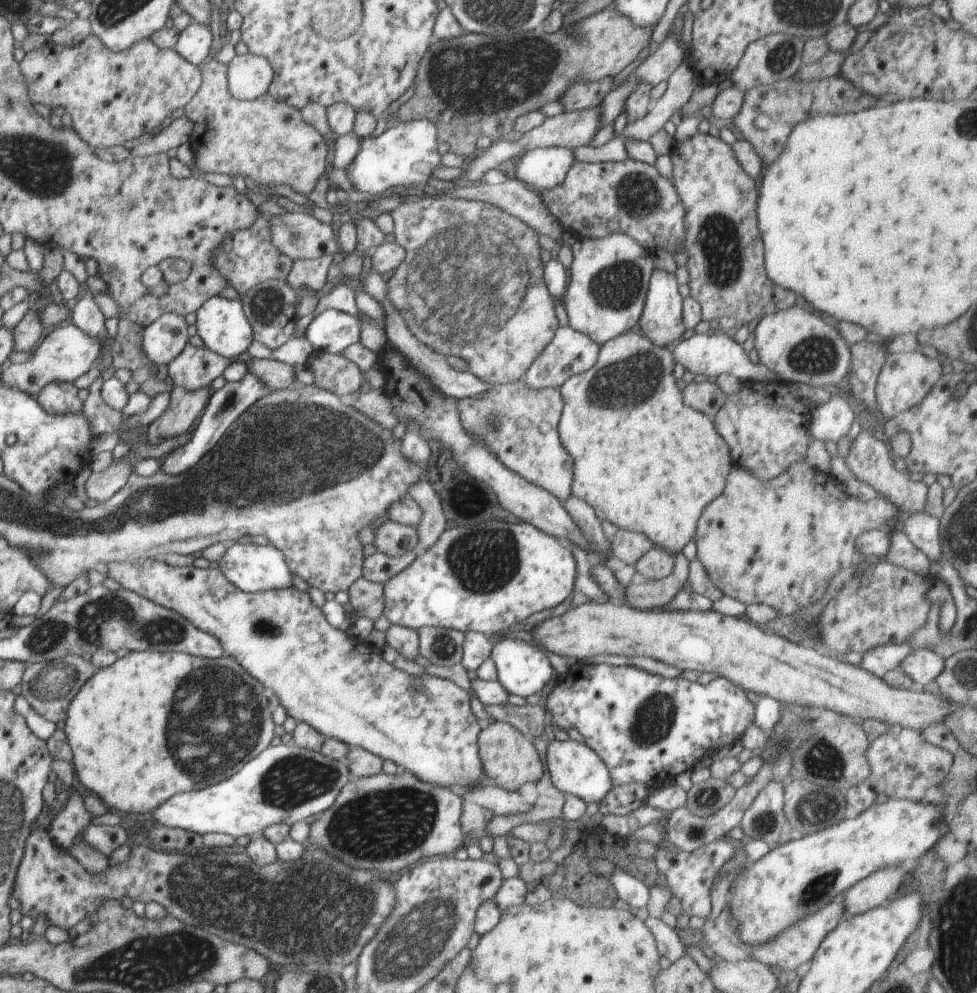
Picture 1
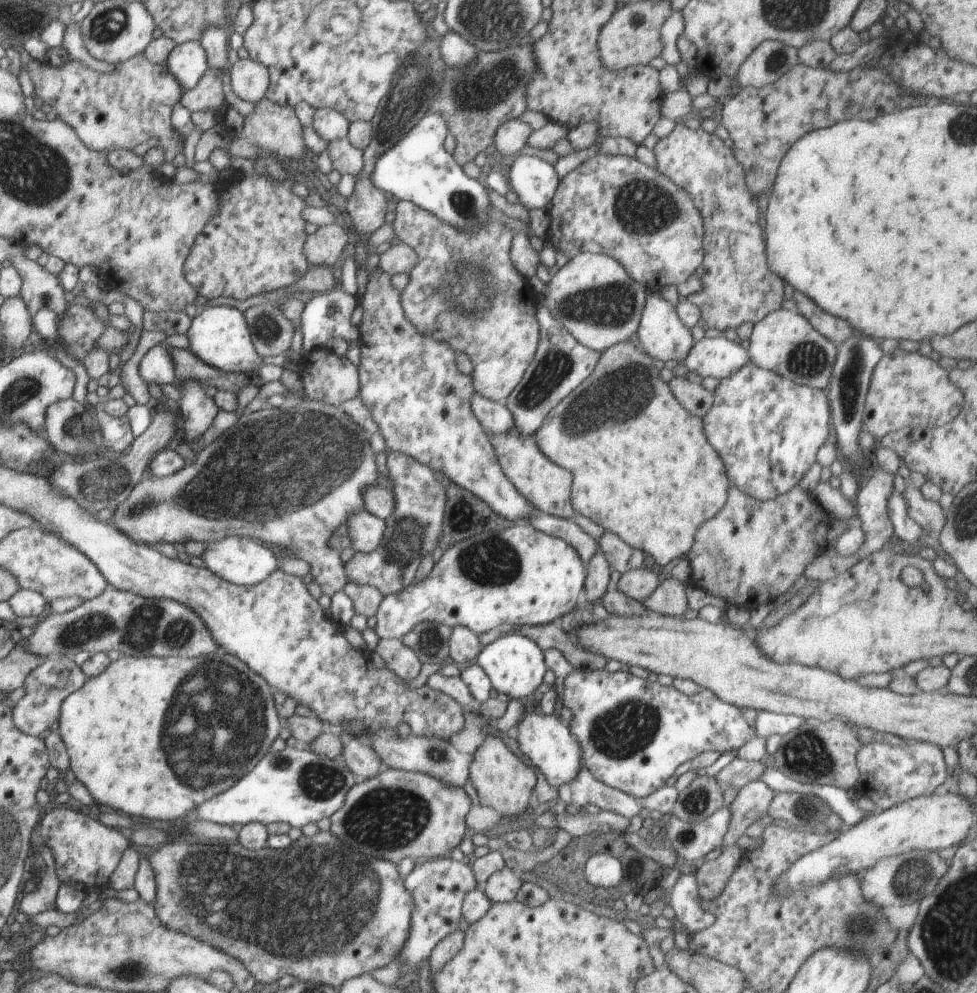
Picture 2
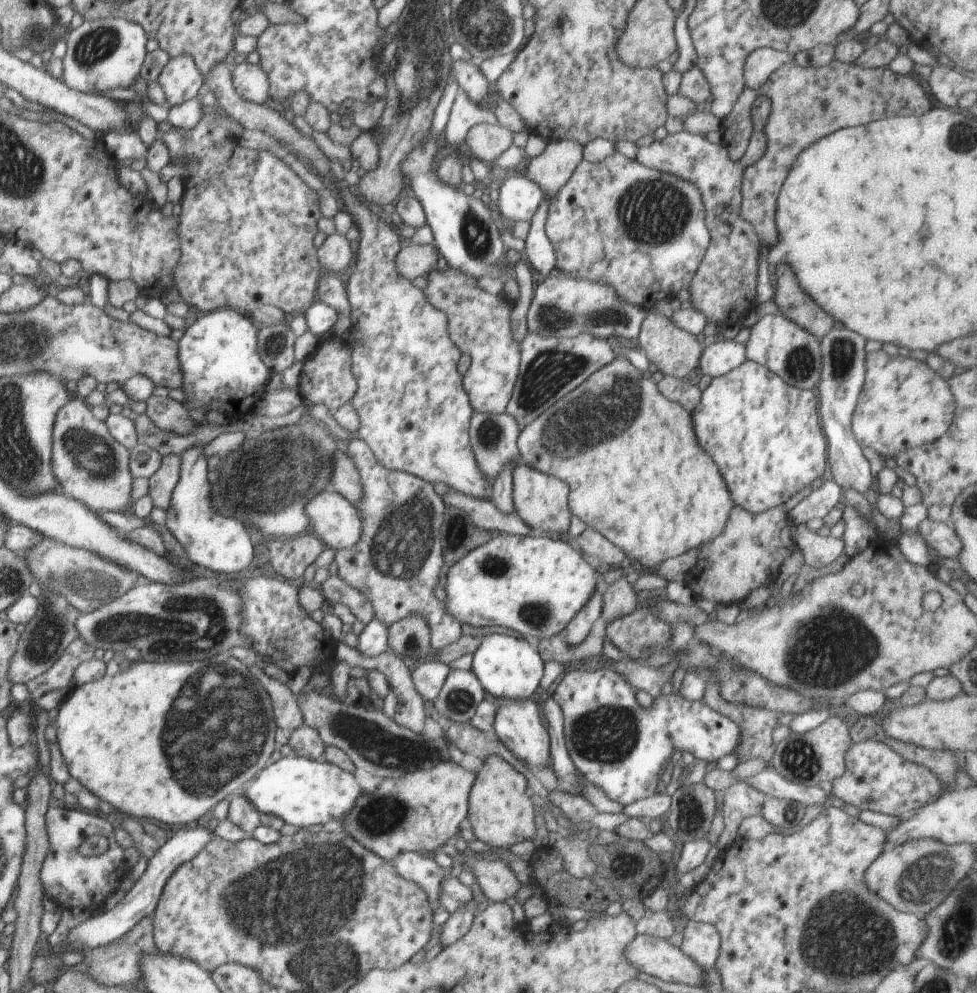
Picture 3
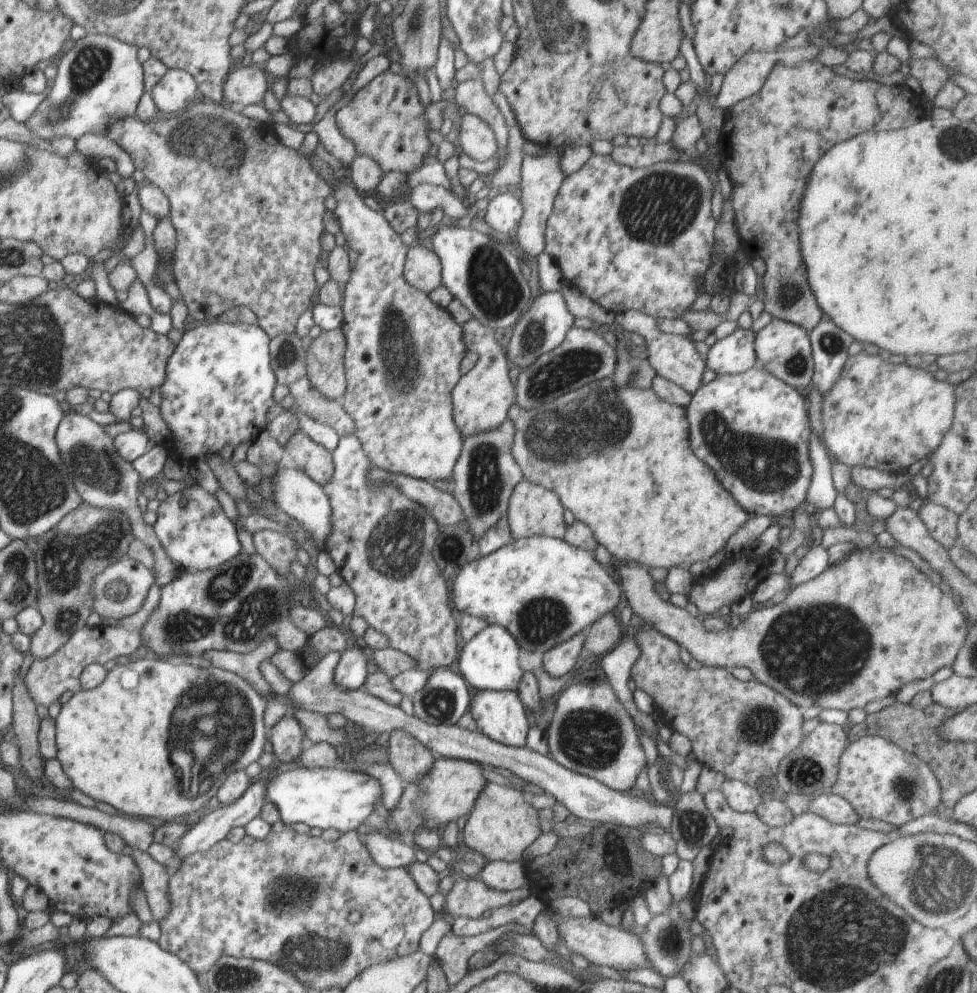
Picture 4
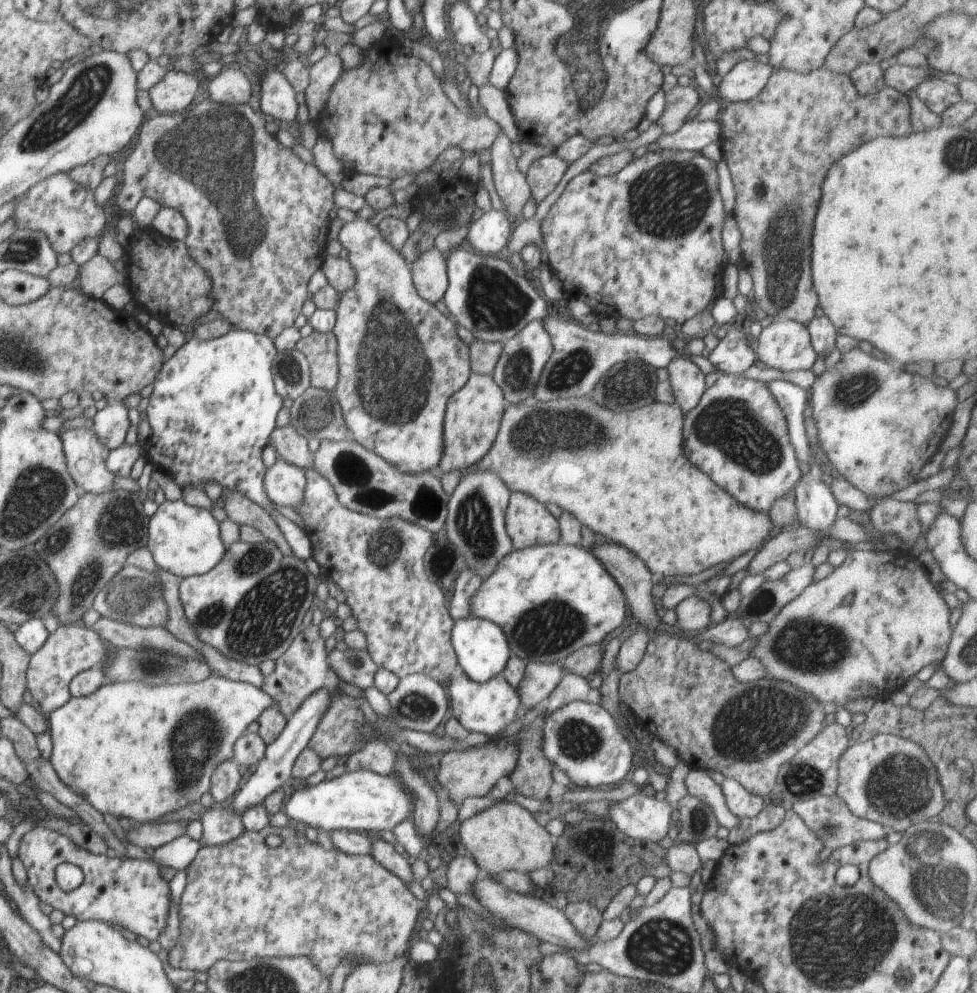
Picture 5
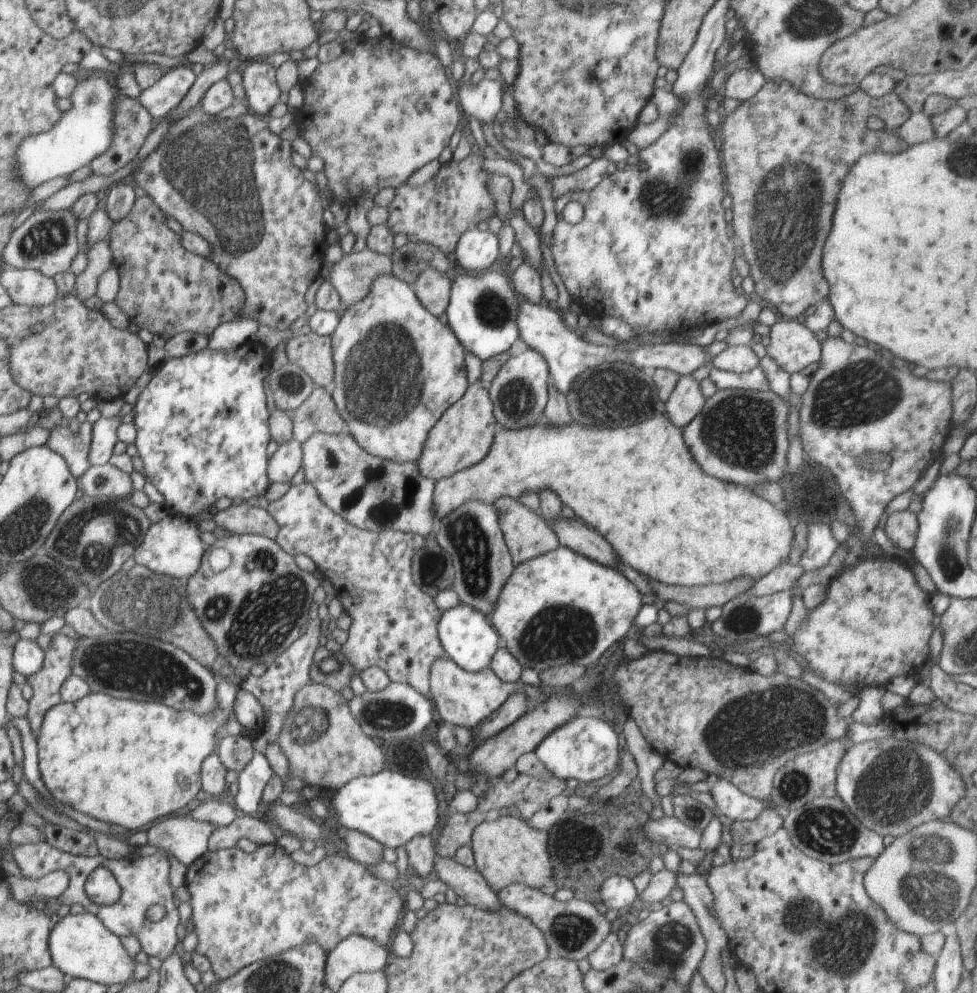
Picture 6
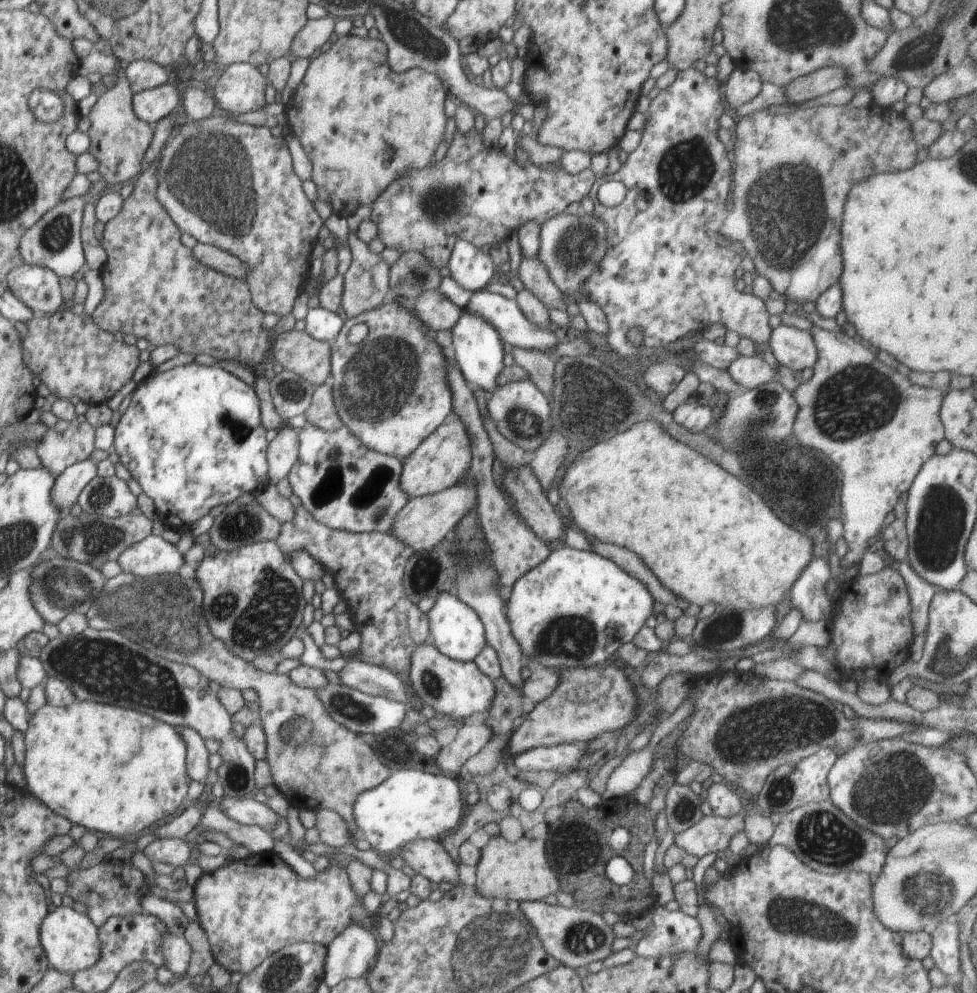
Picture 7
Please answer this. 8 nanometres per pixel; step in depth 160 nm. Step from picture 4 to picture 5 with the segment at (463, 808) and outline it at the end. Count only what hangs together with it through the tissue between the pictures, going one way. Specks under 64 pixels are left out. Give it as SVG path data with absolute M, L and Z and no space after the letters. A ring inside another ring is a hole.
M508 742L504 746L490 744L490 747L451 750L444 754L440 761L440 770L436 780L442 788L448 790L448 800L460 806L466 798L486 797L500 778L510 775L516 767L516 760L518 760L518 742Z

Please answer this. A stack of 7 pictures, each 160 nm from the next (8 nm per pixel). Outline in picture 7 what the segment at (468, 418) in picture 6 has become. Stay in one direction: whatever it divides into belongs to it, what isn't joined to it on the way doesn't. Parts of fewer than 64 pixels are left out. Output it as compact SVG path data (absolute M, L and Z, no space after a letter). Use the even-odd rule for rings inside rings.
M452 412L452 415L432 435L429 435L413 454L403 460L403 464L400 486L402 492L408 494L410 499L436 494L455 486L458 480L472 468L472 446L460 416Z

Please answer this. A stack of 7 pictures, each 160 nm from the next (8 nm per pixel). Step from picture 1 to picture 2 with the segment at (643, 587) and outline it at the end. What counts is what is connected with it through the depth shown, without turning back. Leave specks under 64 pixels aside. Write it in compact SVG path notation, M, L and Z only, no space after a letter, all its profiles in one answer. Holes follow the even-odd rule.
M674 578L666 579L642 604L648 612L682 617L688 609L686 587L684 583Z

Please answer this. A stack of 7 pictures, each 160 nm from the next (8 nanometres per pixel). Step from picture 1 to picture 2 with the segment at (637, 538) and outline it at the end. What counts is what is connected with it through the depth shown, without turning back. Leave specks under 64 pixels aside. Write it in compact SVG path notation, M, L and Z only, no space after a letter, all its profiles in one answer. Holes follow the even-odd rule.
M606 531L597 539L597 543L612 571L623 575L644 564L644 552L626 544L617 534Z

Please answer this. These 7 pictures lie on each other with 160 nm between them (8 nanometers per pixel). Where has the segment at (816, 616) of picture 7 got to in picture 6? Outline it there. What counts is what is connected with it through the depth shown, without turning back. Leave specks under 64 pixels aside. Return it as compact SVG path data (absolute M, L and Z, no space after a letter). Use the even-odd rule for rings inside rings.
M824 522L808 524L807 542L806 551L799 562L805 572L822 570L839 549L848 552L848 542L838 542L832 534L830 524L824 524Z

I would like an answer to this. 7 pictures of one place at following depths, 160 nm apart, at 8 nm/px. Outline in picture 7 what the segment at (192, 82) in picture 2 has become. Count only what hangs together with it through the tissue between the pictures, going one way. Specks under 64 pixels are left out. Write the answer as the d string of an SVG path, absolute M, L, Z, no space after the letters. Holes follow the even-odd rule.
M166 82L152 90L134 93L133 106L136 116L154 126L162 118L175 112L180 101L183 100L178 92L183 89L185 88L181 88L179 84Z

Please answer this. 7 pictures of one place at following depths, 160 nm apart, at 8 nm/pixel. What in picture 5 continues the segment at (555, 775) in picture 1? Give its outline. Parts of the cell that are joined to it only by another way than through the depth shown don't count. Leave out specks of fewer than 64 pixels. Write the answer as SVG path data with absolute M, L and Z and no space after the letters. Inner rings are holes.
M457 671L446 686L450 696L452 714L469 732L484 734L488 739L504 736L507 726L514 722L520 708L520 696L503 675L494 676L484 684L470 680L465 673Z

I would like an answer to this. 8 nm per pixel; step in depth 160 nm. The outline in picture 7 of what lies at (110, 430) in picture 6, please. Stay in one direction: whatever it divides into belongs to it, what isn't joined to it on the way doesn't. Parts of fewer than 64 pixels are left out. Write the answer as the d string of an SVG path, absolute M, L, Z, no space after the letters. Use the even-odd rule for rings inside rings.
M88 458L66 468L56 477L55 489L52 490L52 502L56 502L56 508L63 513L61 516L70 512L70 508L76 504L86 484L89 484L97 474L98 463Z

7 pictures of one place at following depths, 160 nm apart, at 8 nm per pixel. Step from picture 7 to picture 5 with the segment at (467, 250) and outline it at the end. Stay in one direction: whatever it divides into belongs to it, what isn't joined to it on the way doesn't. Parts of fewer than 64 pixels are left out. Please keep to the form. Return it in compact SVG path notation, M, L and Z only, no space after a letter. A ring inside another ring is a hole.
M492 208L490 212L484 212L476 222L472 222L465 244L485 256L498 254L511 238L511 221L504 211Z

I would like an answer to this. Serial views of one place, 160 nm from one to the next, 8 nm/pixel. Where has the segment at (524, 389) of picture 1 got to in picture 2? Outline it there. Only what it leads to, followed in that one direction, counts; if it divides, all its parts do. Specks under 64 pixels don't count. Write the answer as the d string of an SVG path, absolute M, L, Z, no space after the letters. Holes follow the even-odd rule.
M515 428L512 433L488 436L503 473L515 486L515 489L536 508L537 512L574 520L576 512L571 503L573 474L569 470L554 464L544 456L543 452L540 452L535 441L535 434L530 438L522 439L519 436L518 429Z

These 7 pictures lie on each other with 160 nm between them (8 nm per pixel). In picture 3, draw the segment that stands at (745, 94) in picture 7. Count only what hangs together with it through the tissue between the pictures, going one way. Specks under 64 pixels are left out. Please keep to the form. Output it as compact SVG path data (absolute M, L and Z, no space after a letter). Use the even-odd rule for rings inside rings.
M762 47L752 51L745 60L743 68L745 88L758 90L780 65L793 61L792 54L770 47Z

